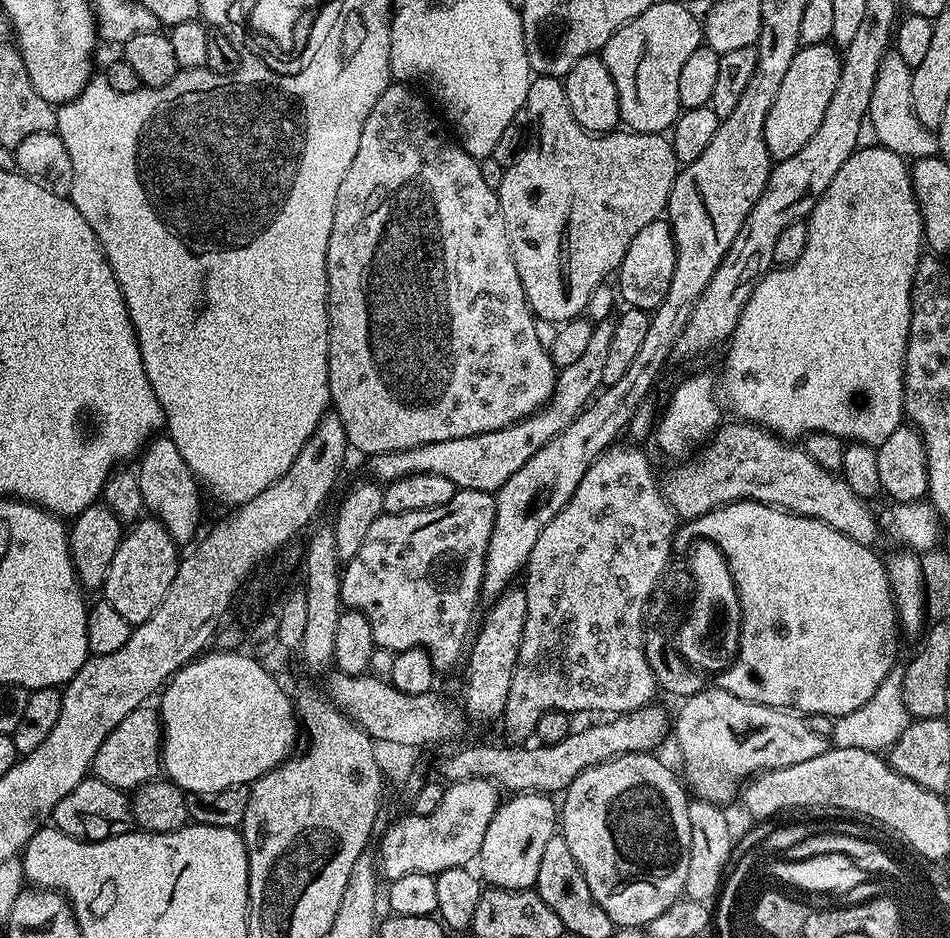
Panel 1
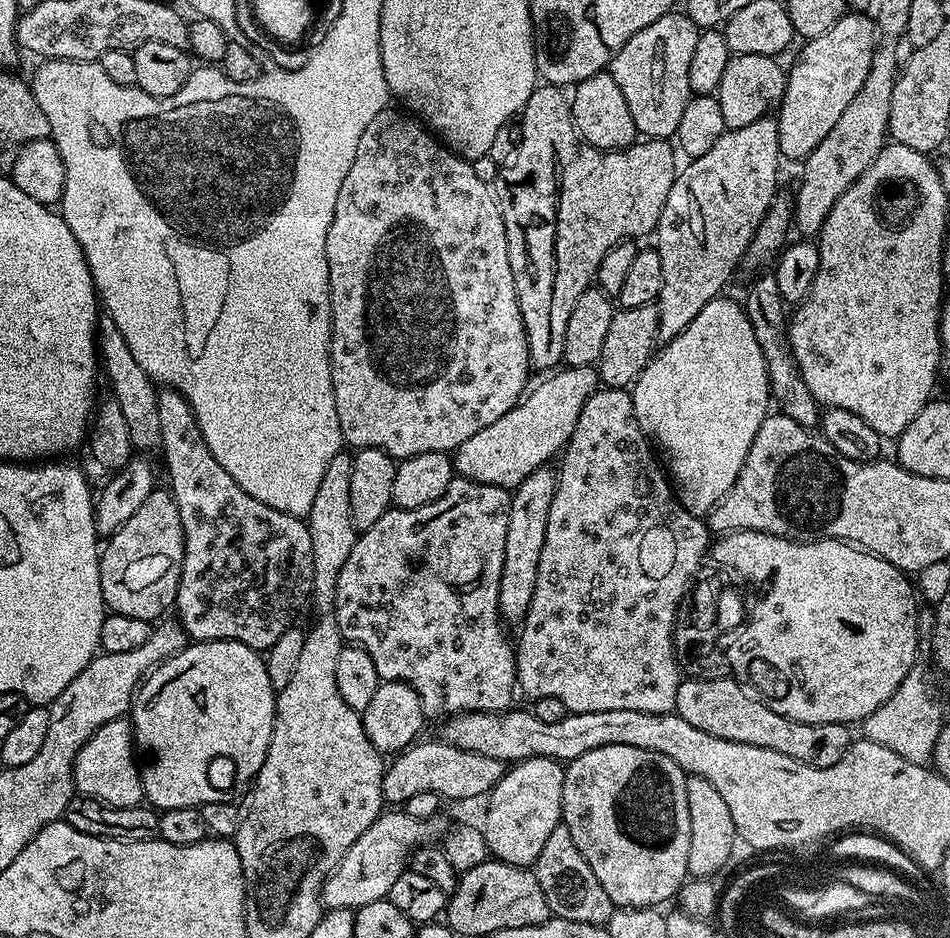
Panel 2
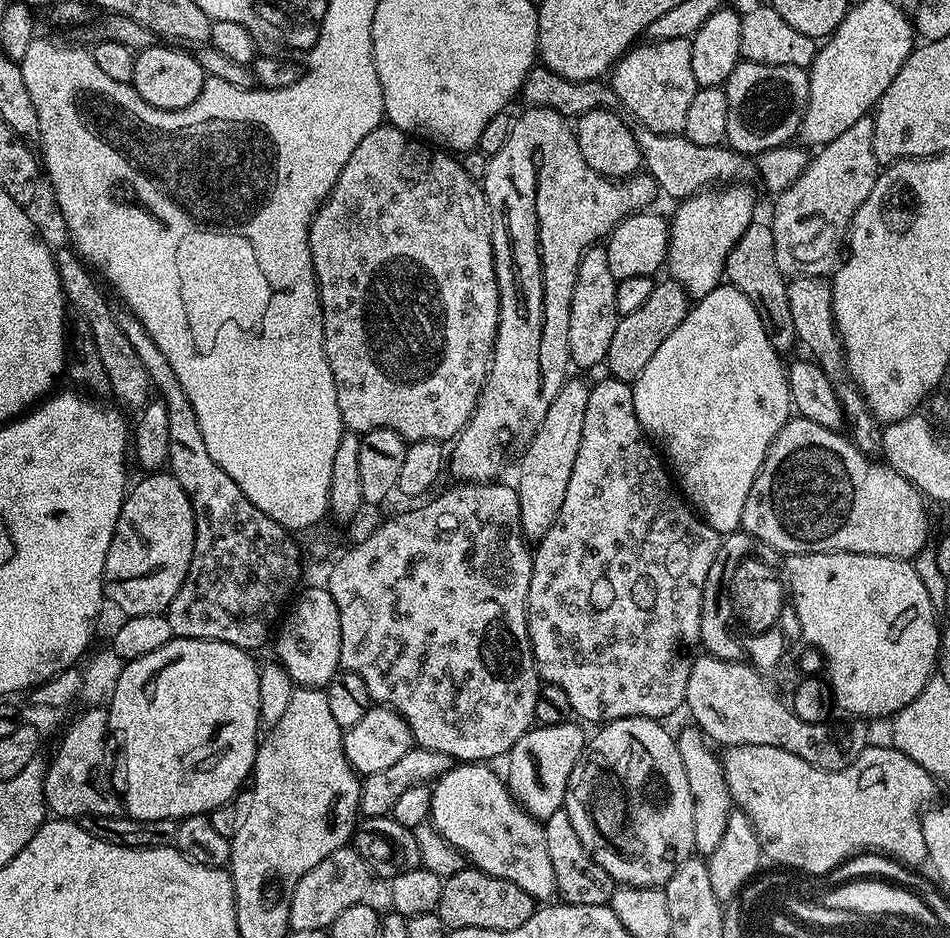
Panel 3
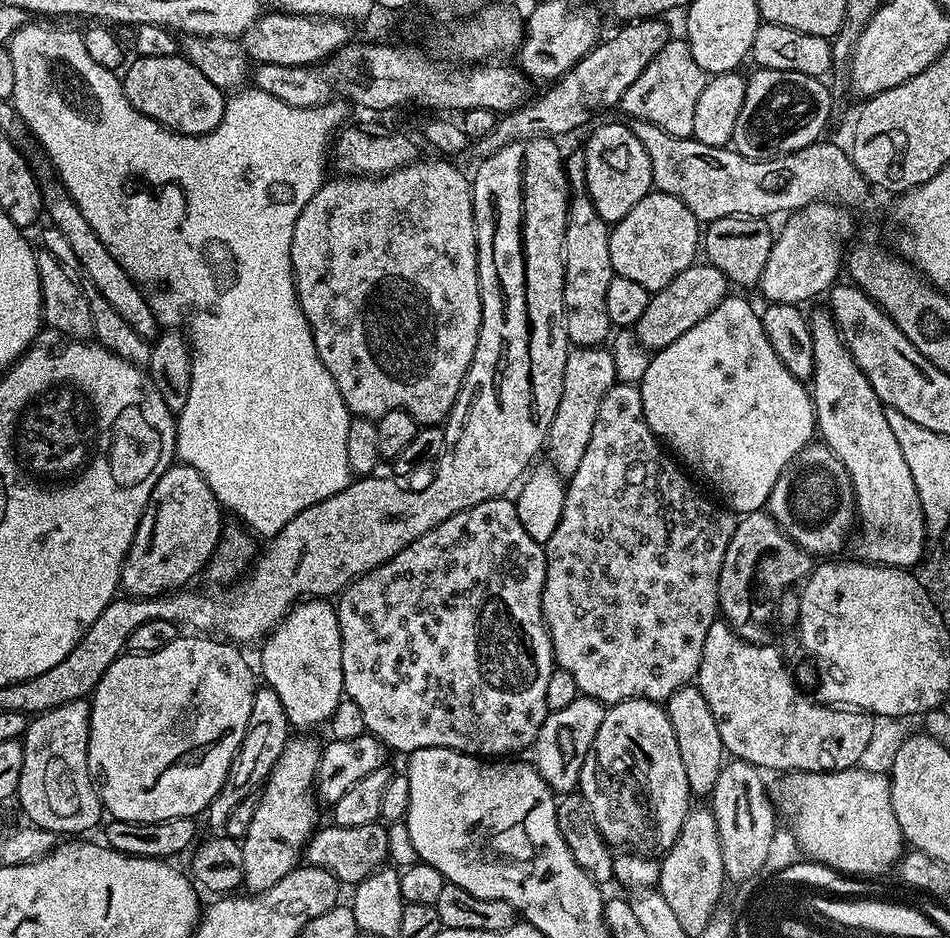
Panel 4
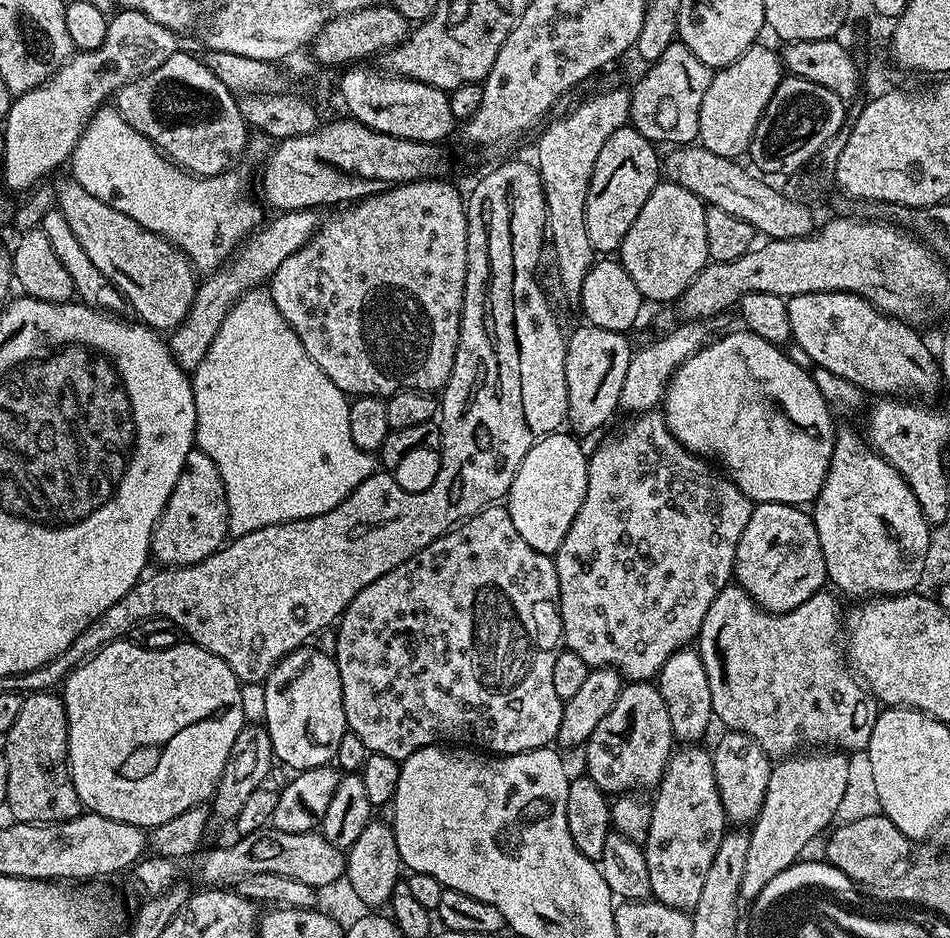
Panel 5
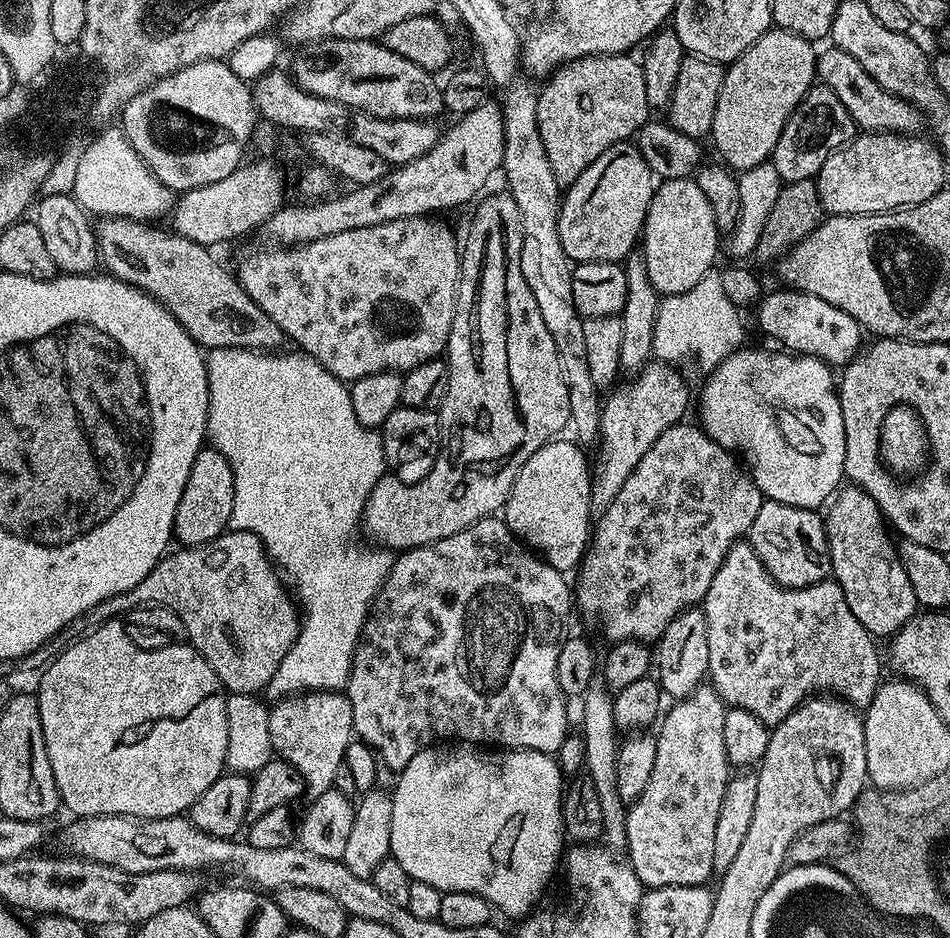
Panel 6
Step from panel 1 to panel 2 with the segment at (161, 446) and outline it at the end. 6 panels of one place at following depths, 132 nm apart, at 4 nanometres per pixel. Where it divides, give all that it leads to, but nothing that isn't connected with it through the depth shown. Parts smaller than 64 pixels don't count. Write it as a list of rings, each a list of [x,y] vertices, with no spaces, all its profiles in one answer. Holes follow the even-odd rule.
[[[106,314],[101,315],[98,320],[98,358],[102,363],[103,373],[105,370],[112,383],[111,395],[122,410],[122,418],[126,418],[126,430],[130,430],[133,449],[159,449],[162,425],[158,423],[157,385],[148,377],[146,370],[138,366],[134,354],[130,354],[130,346],[126,346],[126,338],[122,338],[118,326]]]

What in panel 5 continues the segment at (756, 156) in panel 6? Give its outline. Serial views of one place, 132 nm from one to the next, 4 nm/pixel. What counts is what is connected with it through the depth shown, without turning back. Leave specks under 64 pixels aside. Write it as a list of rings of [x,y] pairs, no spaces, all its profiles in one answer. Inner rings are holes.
[[[757,42],[743,52],[725,68],[717,68],[712,73],[710,86],[702,98],[702,110],[698,110],[698,143],[722,158],[735,160],[747,153],[752,145],[752,135],[770,102],[774,90],[778,90],[786,69],[779,51],[767,48],[764,42]]]

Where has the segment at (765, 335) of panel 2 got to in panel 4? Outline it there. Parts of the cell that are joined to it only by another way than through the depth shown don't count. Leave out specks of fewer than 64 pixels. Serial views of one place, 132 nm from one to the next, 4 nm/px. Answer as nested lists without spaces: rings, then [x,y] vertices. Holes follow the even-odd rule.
[[[727,216],[707,221],[702,232],[702,256],[727,278],[729,285],[755,289],[770,258],[774,228],[759,216]]]

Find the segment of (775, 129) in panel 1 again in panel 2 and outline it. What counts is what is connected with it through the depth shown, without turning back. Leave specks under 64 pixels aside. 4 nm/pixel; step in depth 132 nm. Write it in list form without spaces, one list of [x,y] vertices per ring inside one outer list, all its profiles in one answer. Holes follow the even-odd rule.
[[[852,10],[838,18],[838,22],[834,22],[826,34],[818,34],[818,38],[803,45],[805,48],[797,54],[792,68],[790,64],[787,69],[784,96],[774,116],[780,156],[785,161],[807,160],[818,142],[822,142],[830,130],[834,130],[838,118],[842,118],[846,106],[850,106],[854,94],[862,90],[870,74],[877,39],[873,17]]]

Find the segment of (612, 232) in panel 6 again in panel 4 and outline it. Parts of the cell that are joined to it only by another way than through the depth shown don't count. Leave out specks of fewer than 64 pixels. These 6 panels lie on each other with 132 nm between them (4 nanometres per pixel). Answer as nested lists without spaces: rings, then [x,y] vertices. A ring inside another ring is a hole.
[[[627,123],[598,125],[582,145],[582,151],[586,191],[592,197],[594,210],[609,226],[626,218],[653,191],[650,158]]]

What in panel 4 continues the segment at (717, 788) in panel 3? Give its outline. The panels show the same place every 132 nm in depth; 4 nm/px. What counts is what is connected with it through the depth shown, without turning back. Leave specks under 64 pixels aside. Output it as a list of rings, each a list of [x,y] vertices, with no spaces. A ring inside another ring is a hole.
[[[695,683],[685,684],[667,700],[666,711],[670,726],[674,726],[674,738],[678,738],[678,754],[682,754],[689,793],[693,797],[711,797],[714,782],[718,782],[720,769],[726,763],[726,753],[718,734],[718,726],[714,722],[714,714],[710,714],[710,706],[706,706],[706,698],[702,698]]]

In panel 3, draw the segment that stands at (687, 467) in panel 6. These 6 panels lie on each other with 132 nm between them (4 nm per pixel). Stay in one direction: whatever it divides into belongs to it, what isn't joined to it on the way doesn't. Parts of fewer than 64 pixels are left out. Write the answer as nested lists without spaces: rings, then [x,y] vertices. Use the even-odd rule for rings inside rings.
[[[607,378],[589,387],[586,418],[582,422],[582,442],[578,446],[578,458],[574,458],[574,474],[570,474],[570,486],[566,486],[566,498],[562,502],[562,510],[558,510],[558,518],[554,518],[554,526],[550,526],[548,533],[535,545],[528,595],[528,637],[541,681],[561,687],[570,700],[573,713],[580,715],[581,721],[589,720],[592,726],[603,726],[610,720],[627,716],[650,716],[663,721],[664,716],[685,707],[686,682],[690,682],[690,666],[694,659],[692,647],[702,640],[700,611],[704,583],[706,574],[710,574],[710,566],[714,566],[721,539],[721,533],[704,523],[674,487],[665,461],[640,425],[638,398],[632,392],[632,384],[627,380]]]

